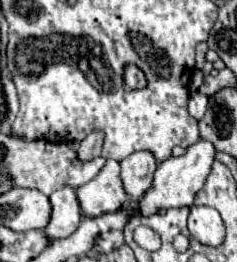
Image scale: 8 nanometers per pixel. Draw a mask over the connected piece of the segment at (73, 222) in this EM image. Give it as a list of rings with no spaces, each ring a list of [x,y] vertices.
[[[63,187],[59,191],[55,191],[51,197],[51,219],[47,223],[47,227],[43,229],[43,233],[47,233],[49,245],[51,241],[69,237],[81,221],[81,211],[79,211],[79,203],[75,197],[75,189],[71,187]]]

